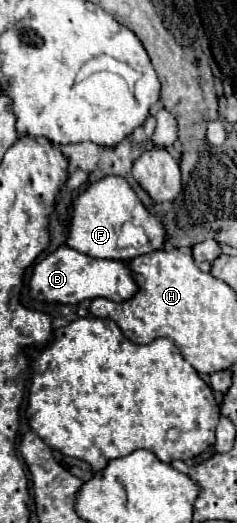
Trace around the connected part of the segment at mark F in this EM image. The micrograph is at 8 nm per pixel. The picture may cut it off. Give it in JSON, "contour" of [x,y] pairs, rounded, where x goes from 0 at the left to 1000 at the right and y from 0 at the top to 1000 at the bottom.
{"contour":[[[451,335],[384,350],[350,369],[333,369],[308,380],[300,396],[283,400],[274,423],[283,423],[283,472],[325,476],[376,491],[544,499],[578,488],[696,472],[705,461],[679,423],[603,396],[603,388],[578,380],[570,365],[519,338],[477,335]]]}

